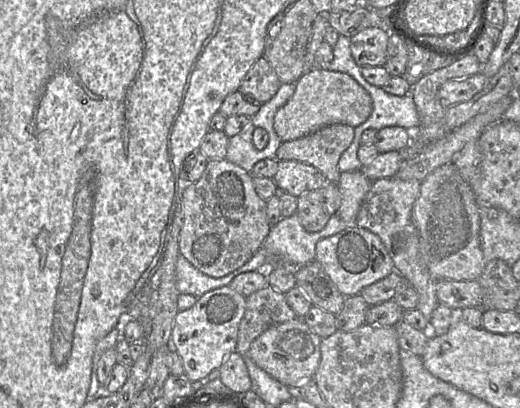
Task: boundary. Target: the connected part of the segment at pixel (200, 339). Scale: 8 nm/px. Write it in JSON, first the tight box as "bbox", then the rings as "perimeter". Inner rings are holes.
{"bbox":[170,285,246,383],"perimeter":[[[226,285],[205,293],[192,307],[177,313],[171,331],[170,342],[172,351],[175,351],[181,358],[184,374],[190,381],[196,383],[208,376],[213,370],[219,369],[226,357],[235,351],[238,327],[245,309],[246,297]]]}

